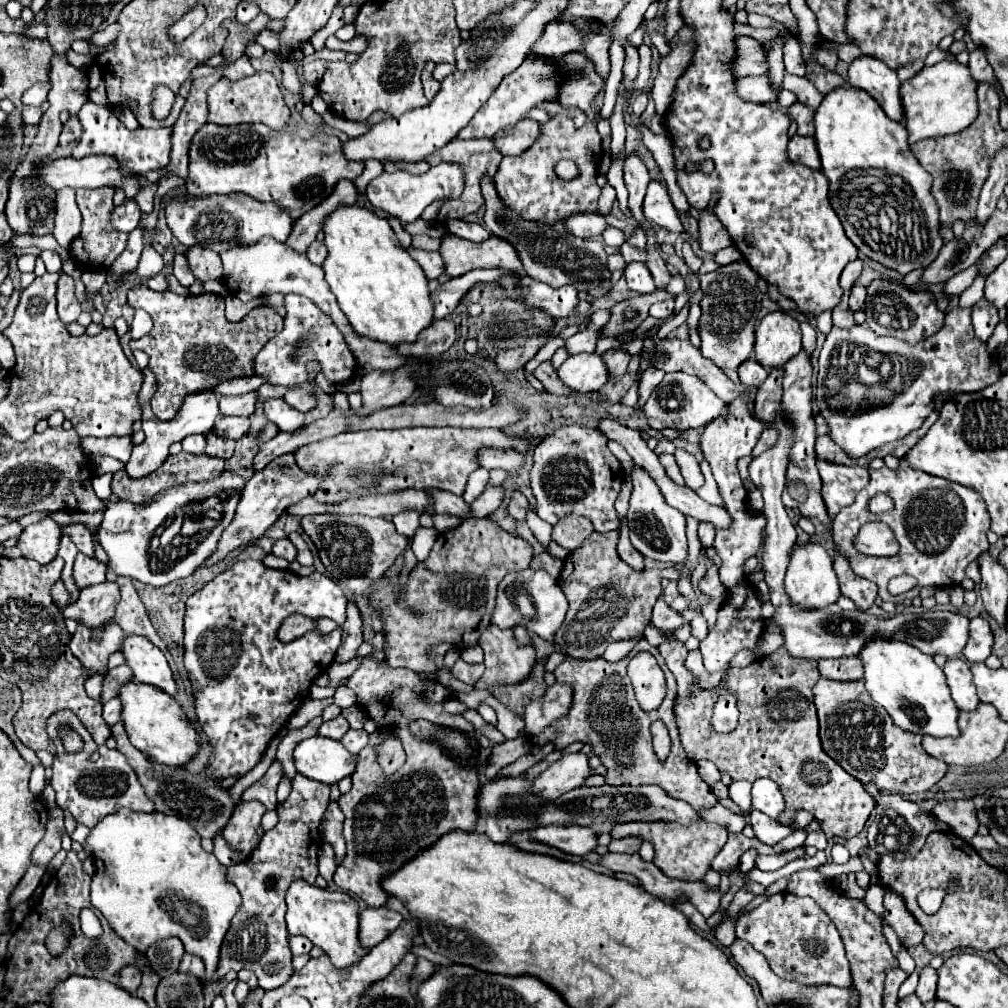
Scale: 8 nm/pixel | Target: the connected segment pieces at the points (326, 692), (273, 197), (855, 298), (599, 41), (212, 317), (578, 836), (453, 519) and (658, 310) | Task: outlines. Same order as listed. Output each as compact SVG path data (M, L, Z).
M312 684L312 686L310 686L309 695L312 699L322 700L333 697L335 691L336 688L319 687L316 684Z
M206 122L190 142L190 164L186 178L186 192L194 198L204 198L206 194L232 194L240 192L256 198L258 202L274 202L284 208L292 218L302 216L310 208L318 206L332 190L340 178L354 180L362 174L364 162L350 162L342 156L340 140L336 136L326 136L320 132L310 132L302 136L292 132L274 132L264 124L236 124L236 126L218 126Z
M854 284L850 290L850 310L852 312L860 310L864 306L864 300L866 300L866 286Z
M584 34L582 46L578 50L578 52L584 52L594 62L598 76L602 76L604 81L610 72L610 56L608 56L610 42L612 40L606 34Z
M142 284L128 290L127 302L148 312L154 320L152 332L140 340L130 340L130 348L150 356L148 370L156 376L156 394L150 406L160 420L172 420L188 392L210 390L220 380L252 376L254 356L282 330L282 318L270 306L254 308L240 322L226 320L220 294L178 296L174 292L154 292Z
M578 824L538 826L538 828L534 828L532 838L540 840L544 844L556 846L568 854L576 854L576 856L586 856L586 854L594 852L598 846L598 834L594 830L590 830L588 826L578 826Z
M436 514L434 516L434 528L438 532L444 532L444 530L450 530L450 528L456 528L462 524L464 518L460 516L452 516L452 514Z
M672 298L670 300L664 300L664 302L658 302L658 304L654 304L650 308L650 316L658 318L658 320L664 320L664 318L672 316L672 312L674 312L674 300Z

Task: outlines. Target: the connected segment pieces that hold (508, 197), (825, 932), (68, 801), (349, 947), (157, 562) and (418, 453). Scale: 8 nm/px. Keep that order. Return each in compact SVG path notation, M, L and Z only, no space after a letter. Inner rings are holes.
M554 114L548 124L542 124L542 136L520 156L504 156L498 174L494 176L494 186L498 190L498 196L502 204L508 210L514 210L516 214L522 214L526 220L540 220L540 222L554 222L554 220L564 220L570 214L578 212L596 212L596 200L600 196L600 186L596 184L596 174L598 174L598 164L602 160L602 148L600 148L600 134L596 130L596 122L590 120L582 128L576 128L574 122L564 116L564 114ZM560 160L574 160L578 166L578 176L574 180L562 180L556 176L554 166Z
M788 892L774 894L770 900L738 918L736 936L762 952L774 974L784 980L802 982L806 986L852 986L850 964L846 962L840 934L812 898L798 898Z
M60 710L58 714L52 714L46 720L46 732L48 732L48 736L50 736L50 740L54 742L54 748L56 748L54 762L52 762L52 780L50 780L50 786L56 792L56 804L62 810L68 810L76 818L78 824L92 828L106 814L118 812L120 808L128 808L128 810L134 810L134 812L152 812L154 810L154 804L146 798L146 794L144 794L144 790L142 790L142 786L136 778L136 772L130 768L126 758L118 750L108 748L106 744L98 746L90 738L90 732L86 730L86 726L82 726L80 718L72 710ZM62 722L70 724L84 738L84 742L88 744L88 756L66 756L62 742L56 734L56 726L62 724ZM92 752L100 754L100 758L96 762L90 760Z
M294 880L286 892L286 924L288 932L306 936L314 946L322 948L334 966L356 964L368 952L358 942L358 904L356 900L342 890L328 890L308 884L306 880Z
M190 486L164 490L158 494L158 500L152 500L148 504L134 504L130 500L108 504L104 512L104 520L98 528L98 542L108 554L108 572L130 576L150 586L164 586L164 584L170 584L172 580L186 578L188 574L192 574L214 552L214 546L218 546L218 538L222 536L222 530L234 518L236 504L234 508L230 508L230 502L224 500L222 518L214 528L206 532L204 530L198 532L196 538L178 534L176 542L168 542L166 546L162 546L160 538L164 534L164 524L170 518L176 518L178 514L182 514L186 504L190 504ZM152 564L154 564L154 570L152 570Z
M400 428L400 430L362 430L342 432L296 450L300 468L322 472L330 468L328 478L320 484L316 496L320 502L340 502L350 496L368 496L394 492L402 488L440 488L462 494L468 476L478 468L478 450L518 450L536 448L534 438L510 436L498 428Z

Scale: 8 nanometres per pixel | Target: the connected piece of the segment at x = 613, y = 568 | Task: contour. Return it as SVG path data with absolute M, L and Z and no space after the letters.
M617 530L604 534L594 532L564 560L560 586L570 602L570 608L554 636L554 642L560 644L560 648L574 658L598 658L604 654L608 644L642 636L644 628L650 624L652 606L662 592L660 580L664 572L638 572L626 566L626 562L622 562L616 552L618 539Z

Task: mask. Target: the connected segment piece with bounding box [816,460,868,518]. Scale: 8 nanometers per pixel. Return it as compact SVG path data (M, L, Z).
M824 460L816 462L822 478L822 498L830 516L834 518L840 508L850 506L856 494L868 484L868 468L840 466Z

